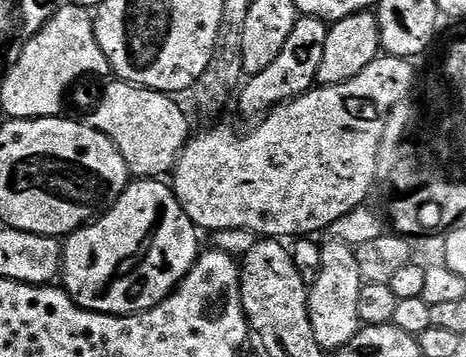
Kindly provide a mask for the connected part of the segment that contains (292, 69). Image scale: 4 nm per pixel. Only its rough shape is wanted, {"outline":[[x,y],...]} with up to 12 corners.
{"outline":[[300,16],[237,96],[259,118],[316,87],[328,21]]}

